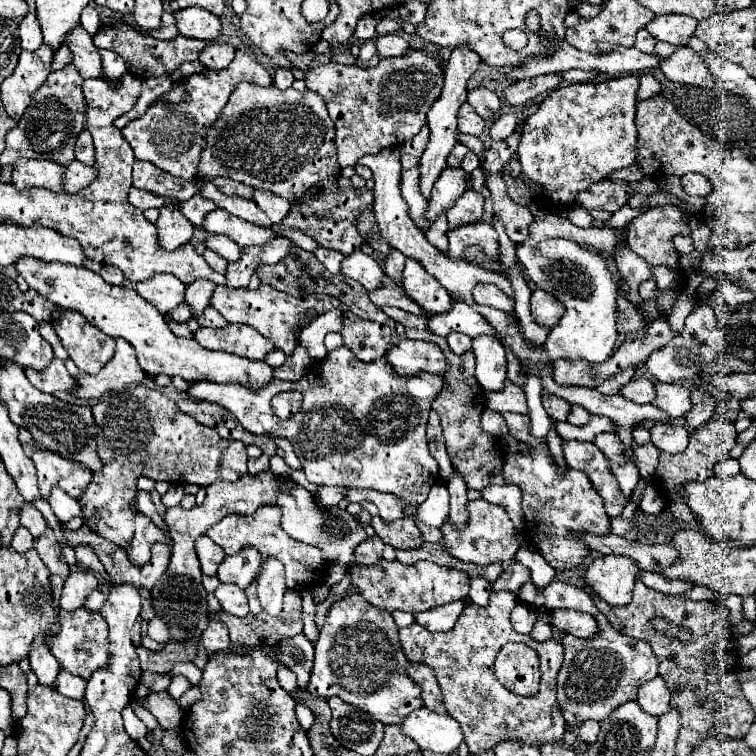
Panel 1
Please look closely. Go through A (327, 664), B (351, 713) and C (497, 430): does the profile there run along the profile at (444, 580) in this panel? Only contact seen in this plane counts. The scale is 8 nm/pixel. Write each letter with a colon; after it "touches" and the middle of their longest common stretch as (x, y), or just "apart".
A: touches (372, 604)
B: apart
C: apart

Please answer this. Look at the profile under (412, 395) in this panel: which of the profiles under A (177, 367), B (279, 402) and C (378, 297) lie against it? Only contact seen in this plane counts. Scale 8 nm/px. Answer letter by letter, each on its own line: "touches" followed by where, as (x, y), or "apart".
A: touches (233, 383)
B: touches (295, 412)
C: apart

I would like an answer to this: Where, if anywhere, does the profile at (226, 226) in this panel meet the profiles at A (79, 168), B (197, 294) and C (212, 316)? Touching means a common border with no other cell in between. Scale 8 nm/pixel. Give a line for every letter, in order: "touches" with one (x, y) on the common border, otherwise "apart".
A: apart
B: apart
C: apart

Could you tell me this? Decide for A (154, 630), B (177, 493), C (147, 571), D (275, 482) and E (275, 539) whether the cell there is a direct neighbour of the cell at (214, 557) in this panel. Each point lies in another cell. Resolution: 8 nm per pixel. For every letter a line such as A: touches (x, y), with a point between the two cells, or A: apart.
A: apart
B: apart
C: apart
D: touches (196, 554)
E: touches (216, 544)

